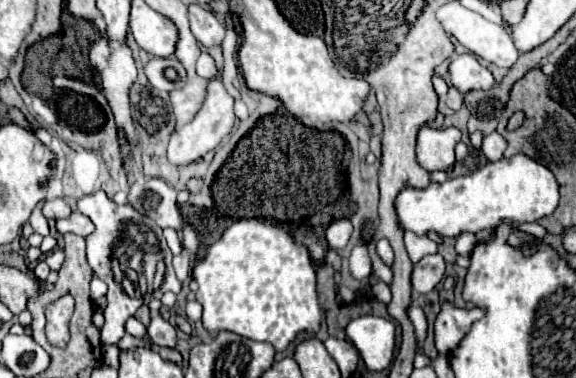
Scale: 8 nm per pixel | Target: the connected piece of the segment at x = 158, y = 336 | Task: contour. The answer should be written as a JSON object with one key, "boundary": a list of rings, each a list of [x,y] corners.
{"boundary":[[[162,315],[152,317],[152,323],[148,325],[146,331],[156,345],[162,345],[162,347],[174,347],[176,345],[176,329]]]}

